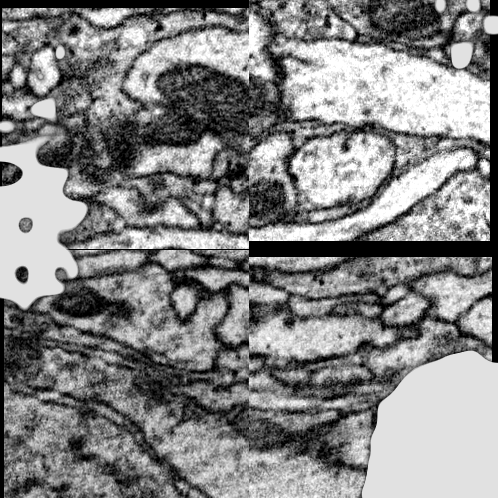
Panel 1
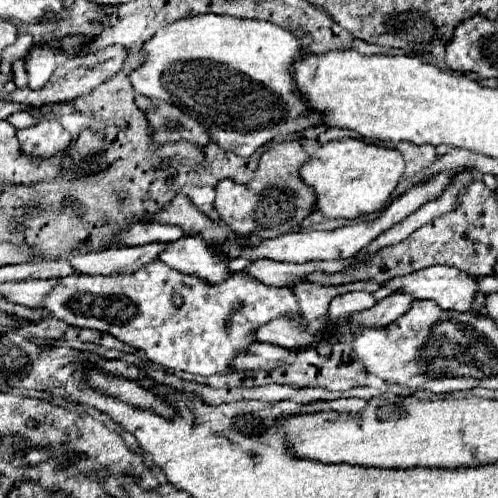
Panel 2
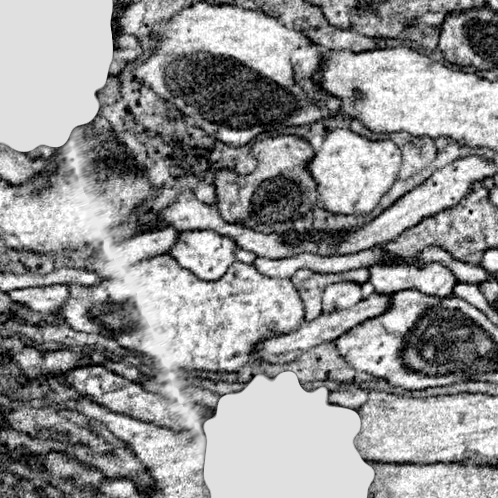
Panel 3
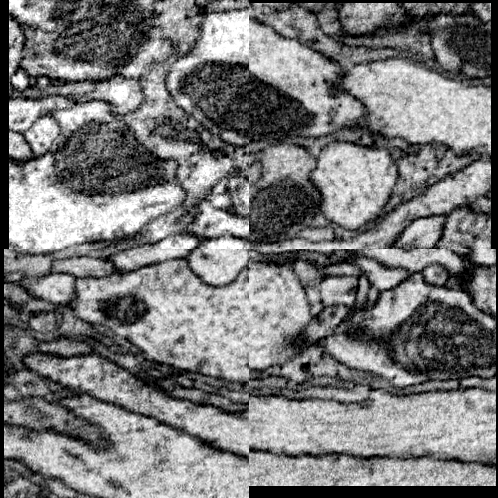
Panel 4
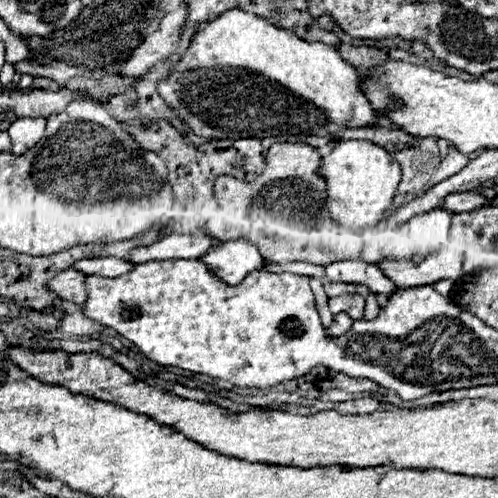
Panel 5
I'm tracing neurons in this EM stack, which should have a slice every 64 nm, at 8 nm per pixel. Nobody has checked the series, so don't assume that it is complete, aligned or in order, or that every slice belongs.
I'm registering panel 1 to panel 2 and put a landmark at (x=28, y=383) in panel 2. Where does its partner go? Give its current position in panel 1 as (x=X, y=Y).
(x=32, y=384)

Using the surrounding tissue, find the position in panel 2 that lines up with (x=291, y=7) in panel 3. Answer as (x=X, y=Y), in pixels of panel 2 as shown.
(x=294, y=14)

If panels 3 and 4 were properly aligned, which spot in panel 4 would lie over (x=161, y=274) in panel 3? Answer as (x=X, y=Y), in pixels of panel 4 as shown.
(x=168, y=280)

